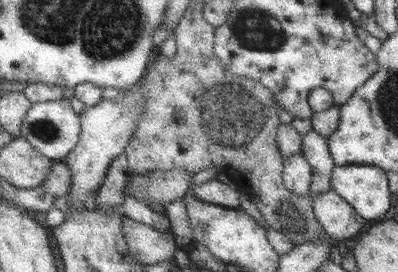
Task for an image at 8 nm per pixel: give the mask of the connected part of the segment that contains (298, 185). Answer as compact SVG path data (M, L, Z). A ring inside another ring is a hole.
M301 152L286 158L284 162L283 178L287 188L295 194L311 195L311 186L314 181L313 166Z

